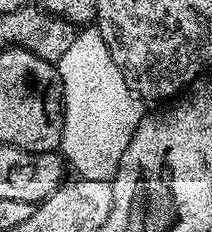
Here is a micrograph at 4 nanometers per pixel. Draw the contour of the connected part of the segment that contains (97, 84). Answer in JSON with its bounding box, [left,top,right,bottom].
[57,27,140,181]

